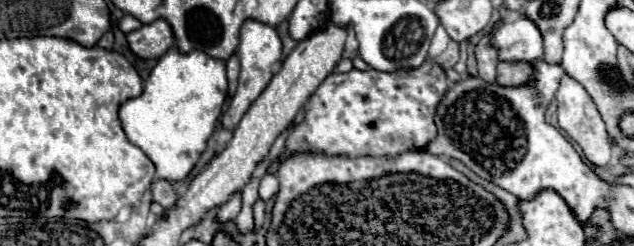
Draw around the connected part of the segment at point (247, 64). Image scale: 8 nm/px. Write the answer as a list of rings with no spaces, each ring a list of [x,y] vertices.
[[[245,20],[243,26],[241,26],[241,34],[239,34],[237,56],[241,60],[239,88],[237,88],[235,96],[231,98],[231,104],[229,104],[227,112],[221,118],[221,122],[223,122],[225,128],[233,128],[241,120],[241,116],[247,112],[247,108],[251,106],[251,102],[265,90],[265,86],[271,80],[271,76],[273,76],[271,64],[277,64],[279,58],[281,58],[281,40],[279,40],[275,28],[269,26],[269,24],[257,22],[257,20]]]

